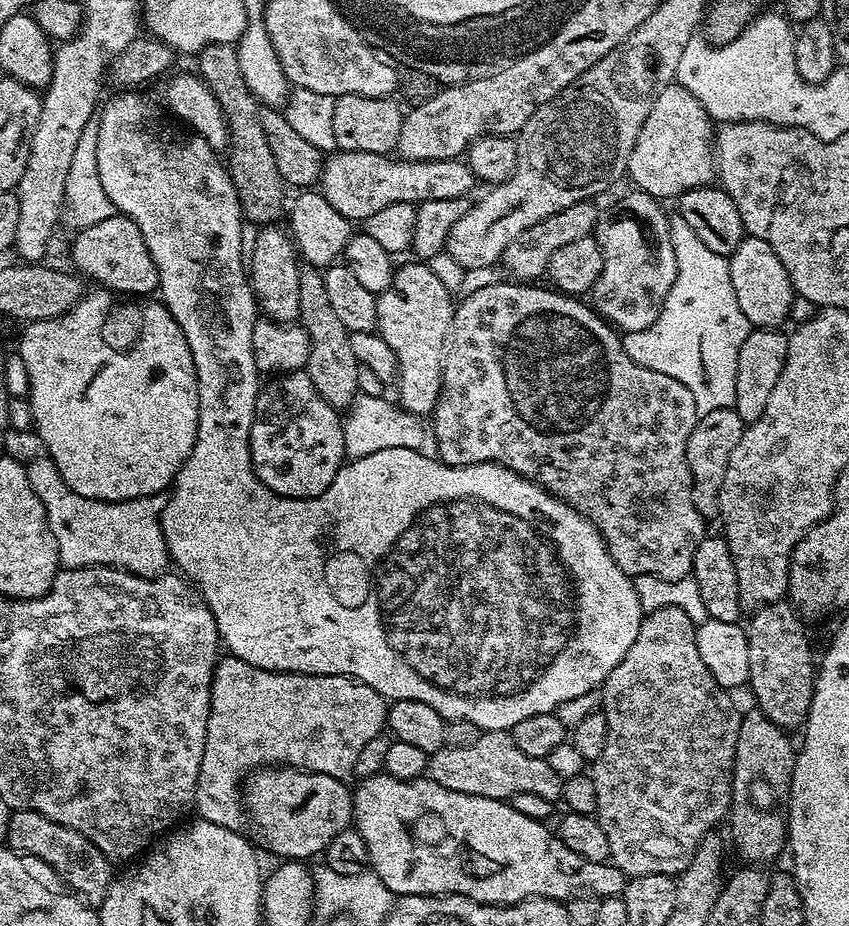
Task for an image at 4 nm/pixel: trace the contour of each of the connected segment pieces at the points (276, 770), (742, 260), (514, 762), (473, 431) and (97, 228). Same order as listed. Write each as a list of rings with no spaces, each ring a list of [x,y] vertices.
[[[265,766],[248,773],[242,785],[242,807],[250,821],[250,828],[256,831],[255,839],[265,844],[276,856],[285,861],[308,862],[311,856],[319,857],[353,823],[353,789],[344,785],[339,776],[321,772],[305,772],[303,768],[287,766]]]
[[[745,235],[738,250],[734,250],[728,257],[728,265],[730,266],[730,282],[734,282],[734,298],[738,298],[738,306],[742,310],[742,314],[746,314],[749,325],[752,328],[779,329],[780,323],[788,320],[788,311],[792,305],[794,293],[790,278],[786,274],[786,266],[782,266],[782,262],[778,262],[778,254],[774,254],[774,250],[770,250],[770,245],[762,242],[762,238]]]
[[[481,732],[474,746],[438,749],[428,757],[426,776],[438,782],[438,786],[446,786],[446,790],[458,790],[460,794],[478,798],[511,801],[516,794],[538,794],[555,801],[562,792],[560,776],[550,770],[547,759],[522,754],[508,732]]]
[[[508,282],[508,283],[512,283],[512,284],[484,284],[484,285],[482,285],[482,286],[481,286],[481,288],[476,288],[476,289],[474,289],[474,290],[473,290],[473,292],[472,292],[472,293],[470,293],[470,294],[469,294],[469,296],[468,296],[468,297],[466,297],[466,298],[465,298],[465,300],[464,300],[464,301],[462,301],[462,302],[461,302],[461,304],[460,304],[460,301],[459,301],[459,303],[457,303],[457,304],[456,304],[456,305],[455,305],[455,308],[454,308],[454,311],[453,311],[453,314],[452,314],[452,325],[451,325],[451,326],[450,326],[450,330],[449,330],[449,331],[448,331],[448,337],[447,337],[447,338],[446,338],[446,342],[445,342],[445,343],[444,343],[444,365],[443,365],[443,366],[442,366],[442,378],[441,378],[441,379],[440,379],[440,397],[439,397],[439,398],[438,398],[438,402],[437,402],[437,403],[436,403],[436,411],[435,411],[435,412],[433,412],[433,413],[431,413],[431,416],[430,416],[430,421],[431,421],[431,420],[432,420],[432,428],[431,428],[431,424],[430,424],[430,432],[431,432],[431,435],[432,435],[432,436],[433,436],[433,437],[434,437],[434,448],[435,448],[435,444],[436,444],[436,452],[435,452],[435,455],[436,455],[436,456],[437,456],[437,457],[438,457],[438,459],[439,459],[439,460],[441,460],[441,462],[442,462],[442,463],[444,463],[444,464],[449,464],[449,465],[450,465],[450,466],[466,466],[466,465],[467,465],[467,464],[491,464],[491,463],[493,463],[493,464],[500,464],[500,465],[501,465],[501,466],[503,466],[503,468],[509,468],[509,469],[510,469],[510,470],[514,470],[514,471],[515,471],[515,472],[516,472],[516,473],[517,473],[517,474],[518,474],[518,475],[519,475],[519,476],[525,476],[525,478],[527,478],[527,480],[532,480],[532,481],[533,481],[533,482],[534,482],[534,483],[536,483],[536,484],[538,484],[538,485],[540,485],[540,487],[541,487],[541,488],[544,488],[544,489],[546,489],[546,491],[547,491],[547,492],[550,492],[550,493],[552,493],[552,495],[554,495],[554,496],[557,496],[557,497],[558,497],[558,498],[559,498],[559,499],[560,499],[560,500],[565,500],[565,502],[566,502],[566,503],[568,503],[568,504],[569,504],[569,506],[571,506],[571,508],[573,508],[573,509],[574,509],[574,510],[578,510],[578,511],[579,511],[579,512],[581,512],[581,514],[582,514],[582,515],[584,515],[584,517],[585,517],[585,518],[587,518],[587,519],[588,519],[588,520],[589,520],[589,522],[591,522],[591,523],[592,523],[592,525],[593,525],[593,526],[595,526],[595,527],[596,527],[596,529],[597,529],[597,530],[599,530],[599,531],[600,531],[600,537],[602,537],[602,539],[603,539],[603,540],[604,540],[604,544],[605,544],[605,545],[606,545],[606,546],[607,546],[607,547],[608,547],[608,553],[609,553],[609,554],[610,554],[610,558],[614,558],[614,562],[618,562],[618,566],[619,566],[619,567],[620,567],[620,568],[621,568],[621,570],[623,570],[623,571],[624,571],[624,573],[626,573],[626,575],[627,575],[627,576],[630,576],[630,577],[633,577],[633,578],[635,578],[635,577],[637,577],[637,576],[657,576],[657,577],[658,577],[658,578],[666,578],[666,579],[667,579],[667,580],[681,580],[681,579],[682,579],[682,578],[686,578],[686,577],[687,577],[687,576],[691,576],[691,575],[692,575],[692,567],[693,567],[693,566],[694,566],[694,550],[698,550],[698,542],[702,542],[702,541],[703,541],[703,540],[704,540],[704,537],[705,537],[705,535],[706,535],[706,529],[704,529],[704,524],[706,524],[706,518],[705,518],[705,516],[703,516],[703,515],[702,515],[702,514],[698,514],[698,506],[694,506],[694,498],[693,498],[693,497],[692,497],[692,475],[691,475],[691,474],[690,474],[690,466],[689,466],[689,465],[688,465],[688,459],[687,459],[687,458],[686,458],[686,446],[687,446],[687,445],[688,445],[688,443],[689,443],[689,442],[690,442],[690,434],[691,434],[691,433],[692,433],[692,431],[693,431],[693,430],[694,430],[694,426],[695,426],[695,425],[696,425],[696,421],[697,421],[697,419],[698,419],[698,413],[697,413],[697,410],[696,410],[696,407],[695,407],[695,406],[694,406],[694,394],[690,394],[690,390],[686,390],[686,386],[682,386],[682,382],[678,382],[678,378],[670,378],[670,374],[658,374],[658,370],[650,370],[650,369],[649,369],[649,368],[647,368],[647,367],[646,367],[646,366],[638,366],[638,362],[634,362],[634,358],[630,358],[630,354],[626,354],[626,350],[625,350],[625,349],[624,349],[624,341],[623,341],[623,339],[621,339],[621,337],[620,337],[620,336],[619,336],[619,335],[618,335],[618,332],[617,332],[617,329],[615,329],[615,328],[613,328],[613,327],[612,327],[612,325],[611,325],[611,324],[609,324],[609,323],[608,323],[608,321],[607,321],[607,320],[605,320],[605,319],[604,319],[604,317],[603,317],[603,316],[601,316],[601,315],[600,315],[600,313],[599,313],[599,312],[597,312],[597,311],[595,311],[595,310],[593,310],[593,309],[592,309],[592,308],[591,308],[591,307],[589,307],[589,305],[588,305],[588,304],[587,304],[587,303],[585,303],[585,304],[586,304],[586,305],[584,305],[584,304],[583,304],[583,303],[584,303],[584,302],[585,302],[585,301],[584,301],[584,300],[583,300],[583,299],[580,299],[580,298],[577,298],[577,297],[574,297],[574,296],[569,296],[569,295],[567,295],[567,294],[565,294],[565,293],[563,293],[563,292],[557,292],[557,291],[555,291],[555,290],[553,290],[553,289],[552,289],[552,288],[551,288],[551,287],[548,287],[548,286],[545,286],[545,288],[536,288],[536,287],[540,287],[540,286],[533,286],[533,285],[532,285],[532,284],[531,284],[531,283],[528,283],[528,282]]]
[[[113,214],[103,222],[94,222],[94,226],[79,229],[73,236],[71,267],[81,277],[96,280],[92,282],[128,298],[148,298],[159,289],[158,270],[150,250],[146,250],[146,238],[128,216]]]

